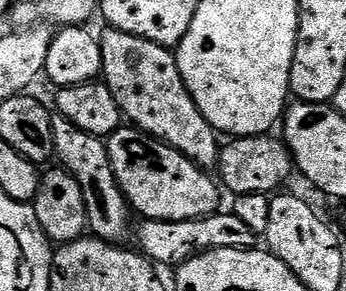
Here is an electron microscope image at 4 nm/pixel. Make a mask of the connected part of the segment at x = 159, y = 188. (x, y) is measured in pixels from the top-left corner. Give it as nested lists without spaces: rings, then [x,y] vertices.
[[[122,125],[107,139],[111,168],[119,188],[130,207],[141,213],[142,219],[155,221],[195,221],[218,213],[216,181],[208,178],[206,171],[175,148],[152,138],[144,130],[132,125]]]

